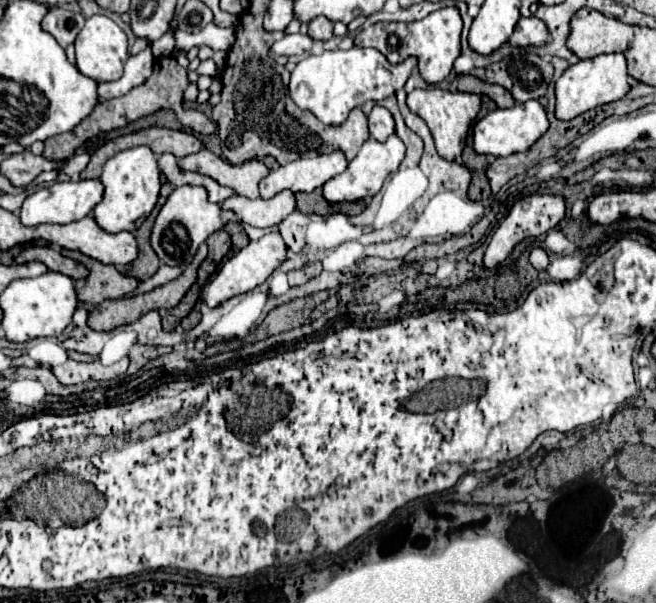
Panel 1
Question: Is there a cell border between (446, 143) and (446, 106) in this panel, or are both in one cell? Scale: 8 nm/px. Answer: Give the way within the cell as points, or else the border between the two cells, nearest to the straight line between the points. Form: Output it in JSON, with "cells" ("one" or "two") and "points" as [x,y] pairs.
{"cells":"one","points":[[454,119]]}

